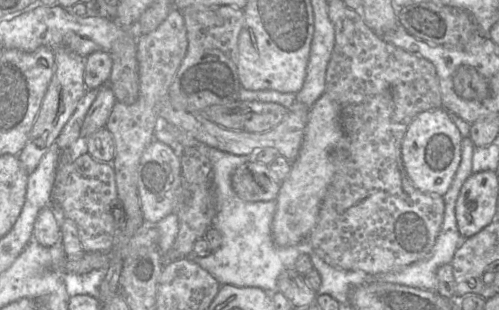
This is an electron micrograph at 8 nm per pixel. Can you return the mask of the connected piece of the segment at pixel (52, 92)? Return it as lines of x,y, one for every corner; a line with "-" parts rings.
57,48
53,52
55,56
53,77
44,95
27,142
18,154
18,159
28,174
31,174
36,169
42,157
56,142
62,129
87,91
84,83
85,59
66,48

